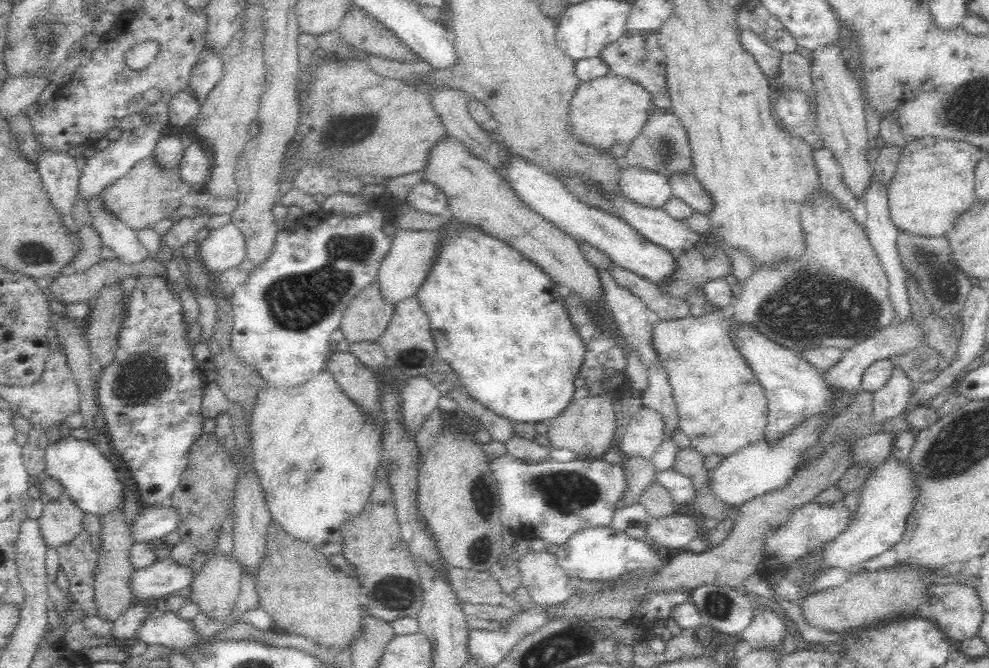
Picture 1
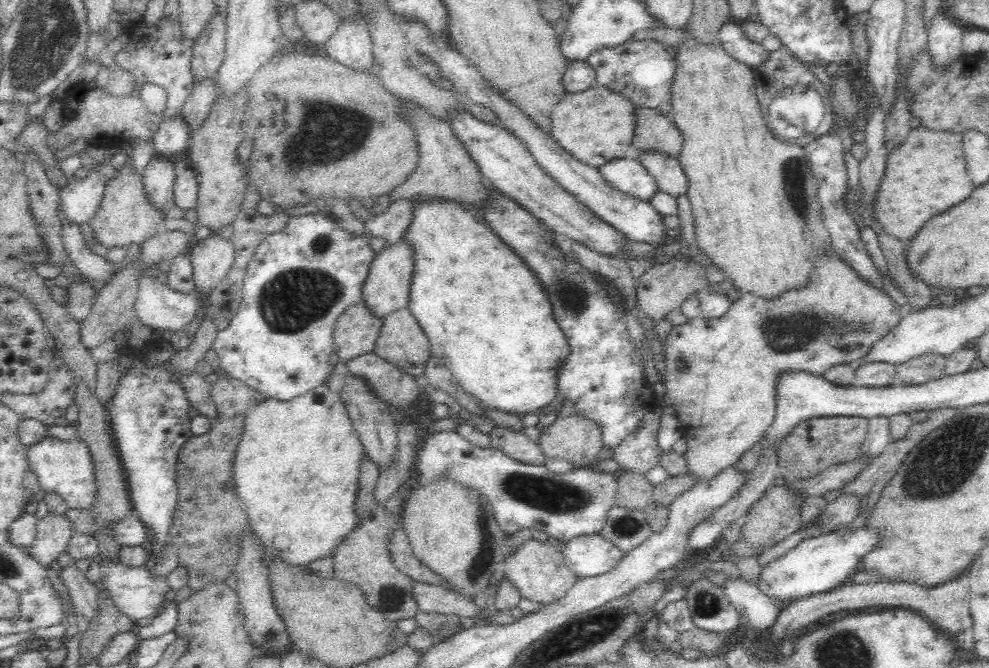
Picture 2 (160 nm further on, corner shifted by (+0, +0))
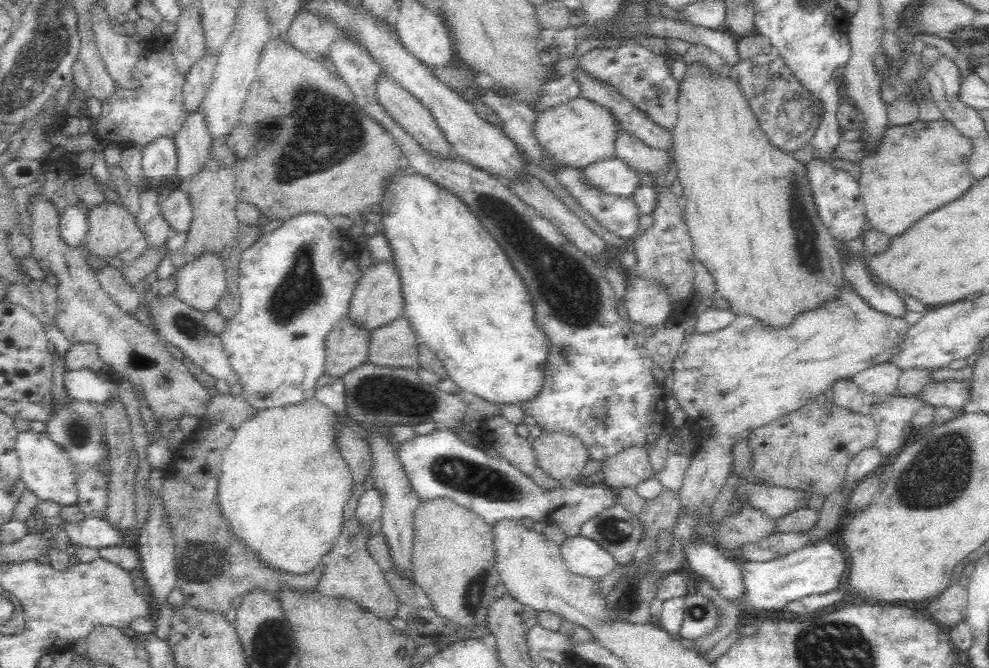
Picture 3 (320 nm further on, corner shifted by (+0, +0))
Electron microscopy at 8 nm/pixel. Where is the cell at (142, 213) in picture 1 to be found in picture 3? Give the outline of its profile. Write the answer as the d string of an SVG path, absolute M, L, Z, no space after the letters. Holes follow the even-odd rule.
M104 199L100 204L91 206L89 230L82 242L82 250L100 258L128 251L133 242L146 238L144 229L140 228L136 220L137 217L118 202Z

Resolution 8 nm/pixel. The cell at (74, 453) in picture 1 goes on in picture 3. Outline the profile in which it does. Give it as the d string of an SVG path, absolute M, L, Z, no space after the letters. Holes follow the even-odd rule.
M23 431L16 440L22 479L25 487L32 490L40 500L51 500L66 505L76 505L79 500L77 471L70 454L61 448L46 433Z

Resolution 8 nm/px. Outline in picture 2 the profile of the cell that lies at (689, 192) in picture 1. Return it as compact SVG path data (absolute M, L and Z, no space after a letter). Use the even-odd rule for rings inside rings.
M644 152L633 155L648 169L648 173L656 179L658 188L673 197L686 196L688 192L688 177L676 158L661 155L659 152Z

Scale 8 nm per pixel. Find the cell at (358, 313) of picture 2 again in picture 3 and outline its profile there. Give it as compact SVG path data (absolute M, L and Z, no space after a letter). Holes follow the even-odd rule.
M348 316L340 319L326 339L325 372L332 377L343 377L368 361L372 330L359 325Z

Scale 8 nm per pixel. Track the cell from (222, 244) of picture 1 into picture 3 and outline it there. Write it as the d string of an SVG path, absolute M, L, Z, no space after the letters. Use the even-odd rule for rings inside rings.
M203 252L202 255L187 262L182 268L176 269L176 277L178 277L176 295L186 304L202 312L214 309L221 294L227 288L225 254L225 252Z

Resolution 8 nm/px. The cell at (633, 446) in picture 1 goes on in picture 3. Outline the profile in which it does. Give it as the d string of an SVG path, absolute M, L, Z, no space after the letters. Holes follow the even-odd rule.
M633 445L607 458L601 468L604 484L618 490L624 486L636 487L640 482L653 477L656 473L648 461L649 451L646 445Z

